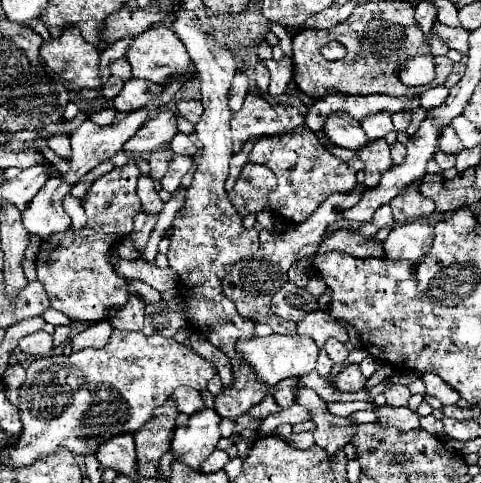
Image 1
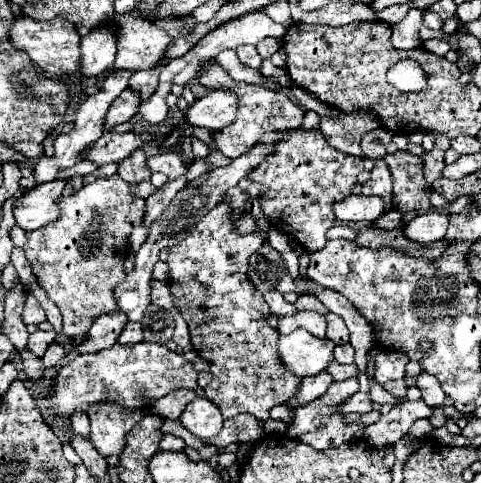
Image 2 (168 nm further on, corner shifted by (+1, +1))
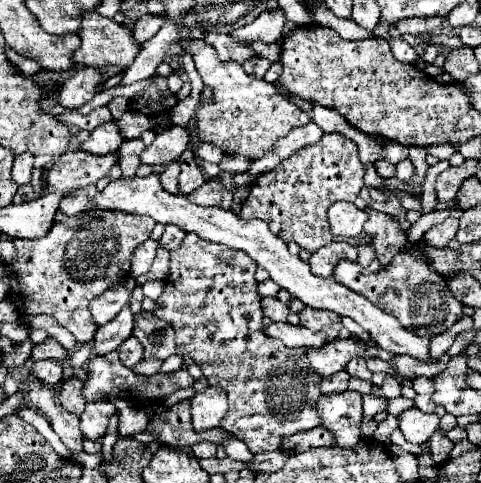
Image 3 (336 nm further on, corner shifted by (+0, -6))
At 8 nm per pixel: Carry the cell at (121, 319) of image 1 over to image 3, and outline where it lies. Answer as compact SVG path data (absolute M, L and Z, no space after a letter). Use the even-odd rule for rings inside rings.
M130 336L130 338L118 348L118 354L120 354L122 364L126 364L128 368L132 368L136 362L142 360L142 344L140 344L134 336Z

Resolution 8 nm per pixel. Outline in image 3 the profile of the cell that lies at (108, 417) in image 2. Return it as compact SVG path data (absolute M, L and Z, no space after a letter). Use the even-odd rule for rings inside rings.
M106 400L86 402L86 410L80 414L80 430L90 440L100 440L106 434L108 422L114 416L116 406Z

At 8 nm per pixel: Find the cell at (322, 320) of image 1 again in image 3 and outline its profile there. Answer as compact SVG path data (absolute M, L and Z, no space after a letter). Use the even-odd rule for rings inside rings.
M270 322L268 326L262 328L266 336L282 340L288 348L318 348L324 344L324 332L312 332L308 328L290 326L286 322Z

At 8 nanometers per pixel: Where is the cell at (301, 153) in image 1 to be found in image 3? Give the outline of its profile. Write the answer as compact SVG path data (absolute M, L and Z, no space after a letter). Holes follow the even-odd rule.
M324 134L320 142L300 148L288 160L280 162L280 170L266 172L252 182L248 198L238 212L240 218L264 220L284 242L296 242L308 252L316 252L334 240L326 212L338 200L356 200L364 188L364 164L358 158L358 146L344 134Z

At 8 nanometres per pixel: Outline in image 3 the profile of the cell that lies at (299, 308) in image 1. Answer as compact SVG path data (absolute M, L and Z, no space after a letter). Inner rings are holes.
M262 298L260 304L262 304L262 312L264 312L264 316L268 316L270 320L286 322L290 310L288 310L288 306L282 304L278 298Z

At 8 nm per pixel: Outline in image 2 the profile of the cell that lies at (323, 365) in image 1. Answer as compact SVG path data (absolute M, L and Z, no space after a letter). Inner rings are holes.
M331 361L331 365L327 367L327 373L335 379L335 381L341 381L341 379L349 379L349 377L357 377L357 367L351 363L351 365L341 365L337 361Z

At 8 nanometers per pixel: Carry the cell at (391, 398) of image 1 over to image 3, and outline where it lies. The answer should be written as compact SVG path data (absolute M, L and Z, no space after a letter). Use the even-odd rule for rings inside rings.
M386 376L384 378L384 384L380 386L382 388L382 394L390 400L390 398L398 398L400 396L400 390L402 390L402 386L400 386L400 382L396 380L396 378L392 378L392 376Z

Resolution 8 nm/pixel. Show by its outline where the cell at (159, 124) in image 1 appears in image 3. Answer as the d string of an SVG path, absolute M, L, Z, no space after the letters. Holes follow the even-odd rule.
M84 150L66 152L64 156L60 156L60 160L56 160L46 170L44 192L62 192L64 196L68 196L74 190L82 190L86 186L92 186L102 176L106 176L106 172L116 162L118 162L116 154L94 156Z

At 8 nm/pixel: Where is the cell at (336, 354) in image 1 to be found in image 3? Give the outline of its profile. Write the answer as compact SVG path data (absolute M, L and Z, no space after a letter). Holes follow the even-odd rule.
M352 358L346 366L346 372L354 378L360 378L360 380L370 380L370 376L372 376L370 370L366 368L366 360L362 360L362 358Z

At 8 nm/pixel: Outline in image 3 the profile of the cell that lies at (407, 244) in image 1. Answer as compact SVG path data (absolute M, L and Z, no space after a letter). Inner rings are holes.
M446 218L444 222L440 222L432 230L428 230L424 234L424 240L434 248L446 248L448 242L456 236L456 232L458 232L458 220L456 218Z

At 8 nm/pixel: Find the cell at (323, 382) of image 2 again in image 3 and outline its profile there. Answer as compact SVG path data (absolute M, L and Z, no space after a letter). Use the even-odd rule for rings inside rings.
M338 372L336 376L328 376L322 380L322 394L332 394L332 392L344 392L348 390L348 380L350 374L348 372Z

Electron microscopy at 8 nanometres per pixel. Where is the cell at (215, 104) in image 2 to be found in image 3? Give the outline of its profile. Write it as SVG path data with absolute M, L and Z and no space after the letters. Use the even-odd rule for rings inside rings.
M172 126L170 130L160 132L156 136L156 140L150 146L146 146L146 150L140 154L140 162L142 164L160 164L160 166L176 162L182 156L184 148L188 146L188 138L190 138L188 128Z

